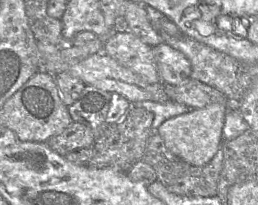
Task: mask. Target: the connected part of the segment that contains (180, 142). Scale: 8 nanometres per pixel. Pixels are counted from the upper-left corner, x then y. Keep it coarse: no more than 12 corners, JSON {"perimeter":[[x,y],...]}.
{"perimeter":[[226,103],[168,119],[155,132],[193,166],[223,143]]}

